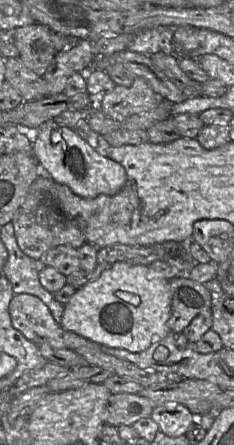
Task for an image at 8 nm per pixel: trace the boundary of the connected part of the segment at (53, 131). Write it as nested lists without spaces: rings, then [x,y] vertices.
[[[52,119],[45,122],[37,135],[30,136],[33,144],[33,155],[38,163],[59,184],[68,186],[72,192],[82,198],[91,199],[99,195],[113,196],[126,184],[127,174],[118,162],[100,155],[73,129]]]

